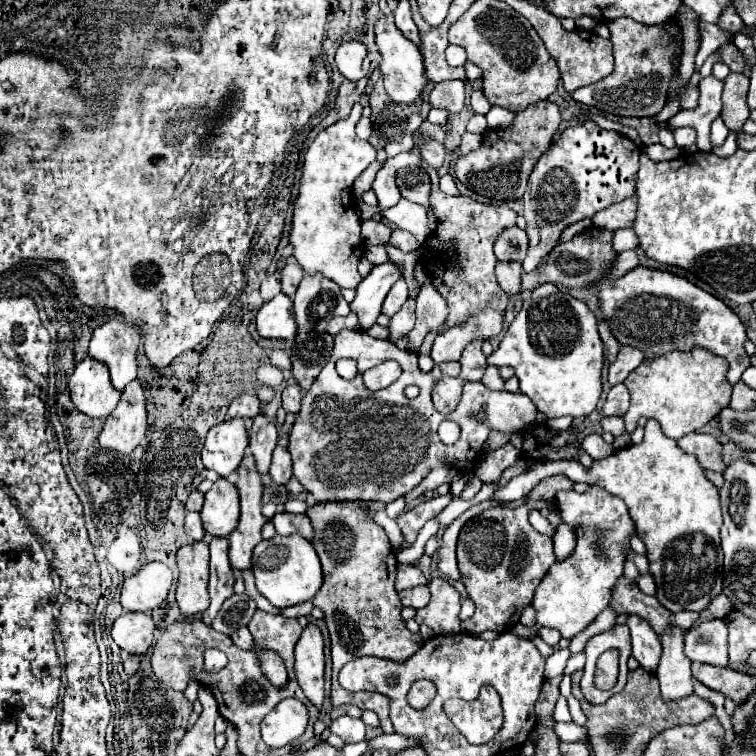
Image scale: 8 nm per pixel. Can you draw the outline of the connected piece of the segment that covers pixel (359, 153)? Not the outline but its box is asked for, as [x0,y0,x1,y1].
[290,104,376,288]

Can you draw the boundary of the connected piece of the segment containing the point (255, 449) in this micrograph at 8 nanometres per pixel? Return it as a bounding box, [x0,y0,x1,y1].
[250,414,276,474]

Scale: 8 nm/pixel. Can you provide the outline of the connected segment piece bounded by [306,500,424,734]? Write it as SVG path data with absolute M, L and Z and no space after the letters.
M360 500L318 502L318 504L314 504L312 508L306 510L306 516L310 518L312 528L314 528L312 546L318 554L318 558L322 562L322 570L324 570L324 584L318 590L318 594L314 596L312 604L316 608L324 610L326 626L328 626L330 638L332 638L332 694L330 694L332 704L334 706L354 704L362 710L374 710L380 718L380 726L382 726L384 734L392 734L394 728L392 728L392 722L388 718L388 712L390 712L388 696L384 696L380 692L347 691L338 684L338 672L346 662L356 660L360 656L378 656L378 658L386 658L386 660L392 660L392 662L404 662L406 656L412 656L424 642L420 634L412 634L410 630L406 630L404 620L400 616L402 604L400 604L400 598L398 598L396 588L394 588L396 566L398 566L394 550L392 550L392 546L386 538L384 528L374 522L368 506L362 506Z

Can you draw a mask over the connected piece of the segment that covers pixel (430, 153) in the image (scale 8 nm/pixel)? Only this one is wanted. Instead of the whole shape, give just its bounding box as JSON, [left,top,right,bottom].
[422,140,446,170]

